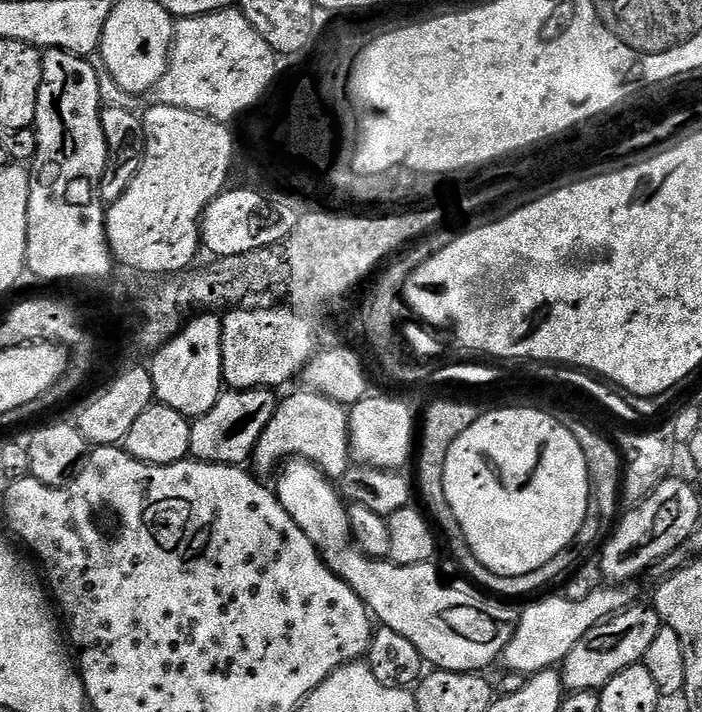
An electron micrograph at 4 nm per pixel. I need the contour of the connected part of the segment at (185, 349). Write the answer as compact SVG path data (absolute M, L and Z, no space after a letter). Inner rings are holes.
M196 314L187 321L180 333L163 349L151 357L152 390L155 399L161 404L170 406L170 410L178 410L178 414L195 418L206 414L218 402L220 393L225 387L222 374L222 320L216 314Z

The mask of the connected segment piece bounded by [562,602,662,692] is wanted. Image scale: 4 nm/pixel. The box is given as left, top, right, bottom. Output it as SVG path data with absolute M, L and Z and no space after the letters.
M633 603L625 612L594 626L594 630L590 630L590 634L586 634L574 650L570 650L562 665L562 679L568 692L595 692L604 688L614 674L622 674L622 670L643 661L646 649L654 643L654 637L662 626L655 608L644 604Z

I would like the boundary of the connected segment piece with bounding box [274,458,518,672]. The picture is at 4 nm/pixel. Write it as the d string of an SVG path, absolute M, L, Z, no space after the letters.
M293 458L279 472L280 481L274 484L275 494L286 514L298 522L302 534L314 542L324 565L352 587L354 594L362 598L369 613L383 627L398 630L402 638L410 638L410 642L418 646L418 654L422 654L424 661L433 669L442 672L480 672L488 670L484 668L503 657L518 623L517 609L508 605L511 603L501 602L475 587L451 588L443 584L436 573L437 565L432 562L402 566L393 564L387 558L373 560L360 550L352 535L348 504L340 495L337 485L315 464Z

